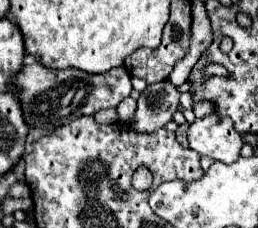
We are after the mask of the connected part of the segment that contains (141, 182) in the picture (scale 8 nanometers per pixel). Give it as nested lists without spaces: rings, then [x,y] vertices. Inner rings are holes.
[[[140,168],[132,178],[132,186],[136,190],[148,190],[150,184],[152,184],[152,174],[150,174],[148,168]]]

